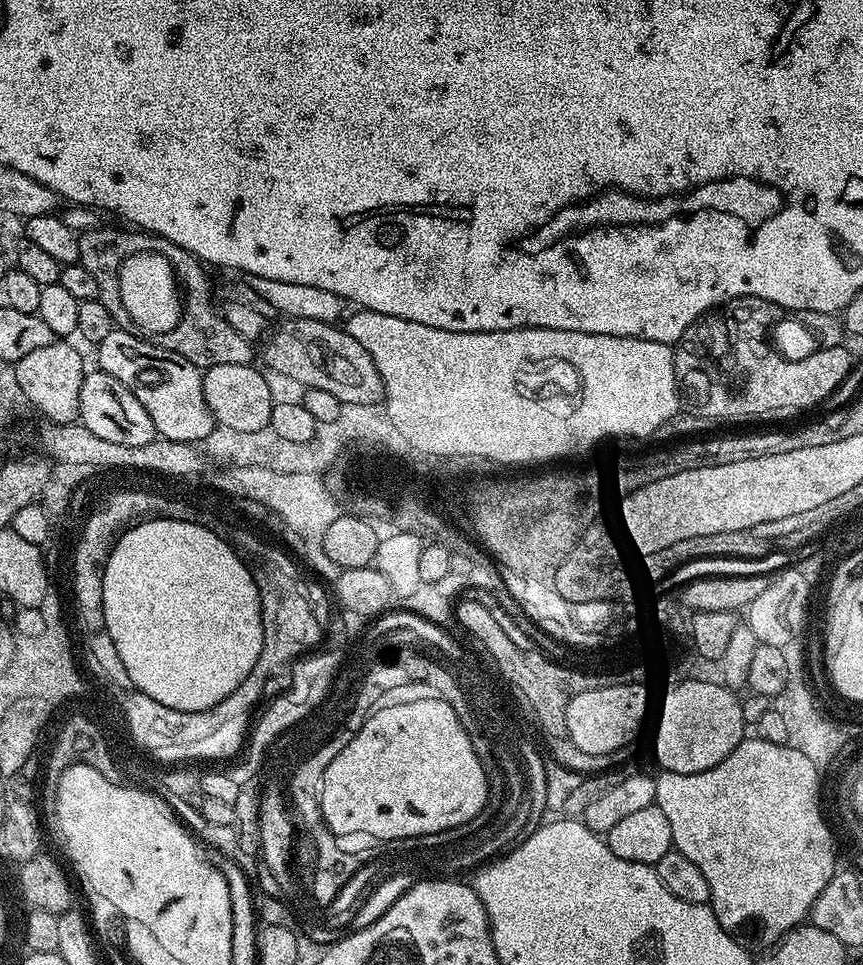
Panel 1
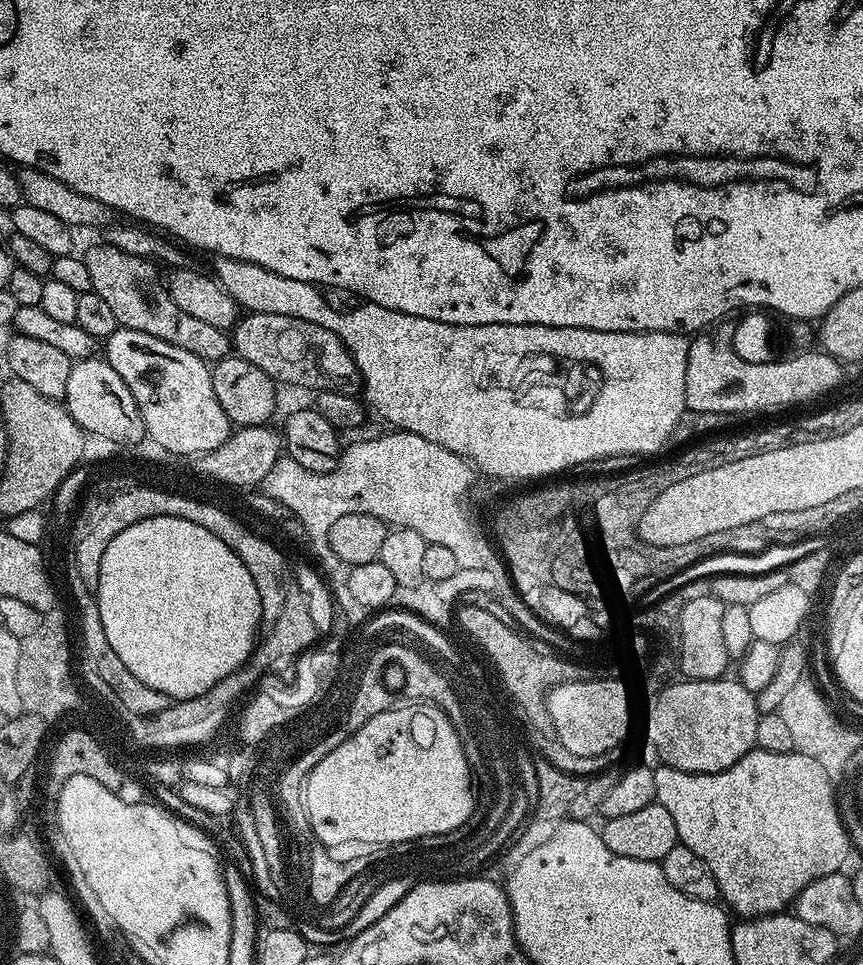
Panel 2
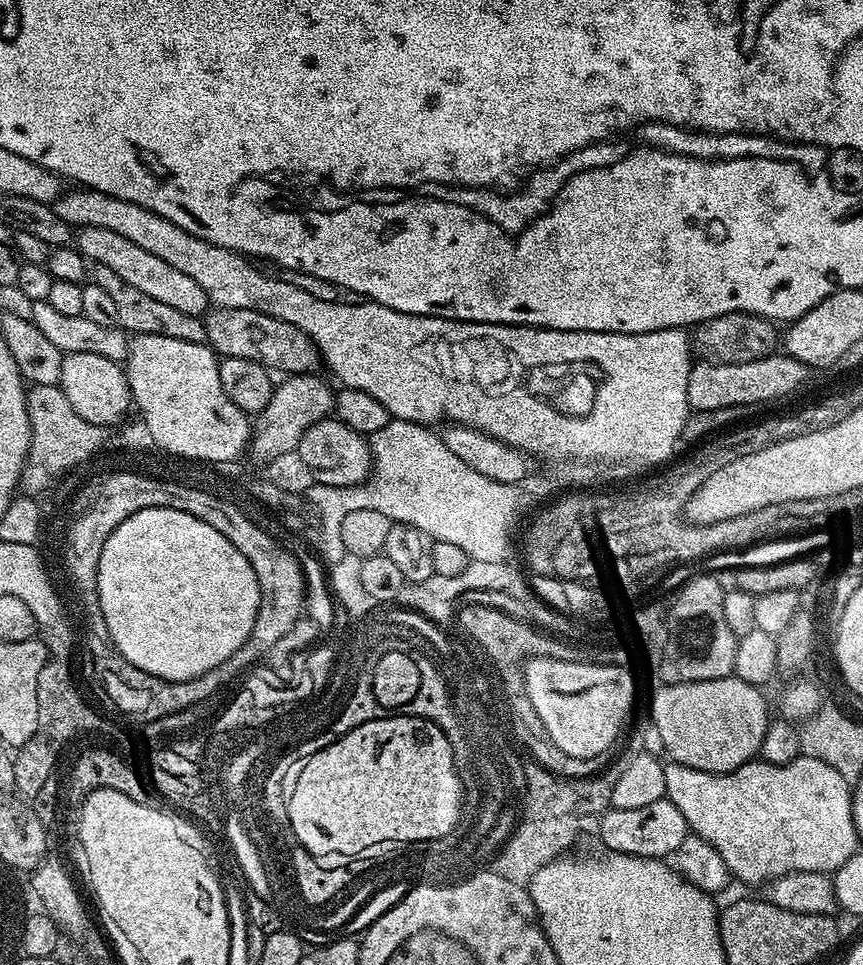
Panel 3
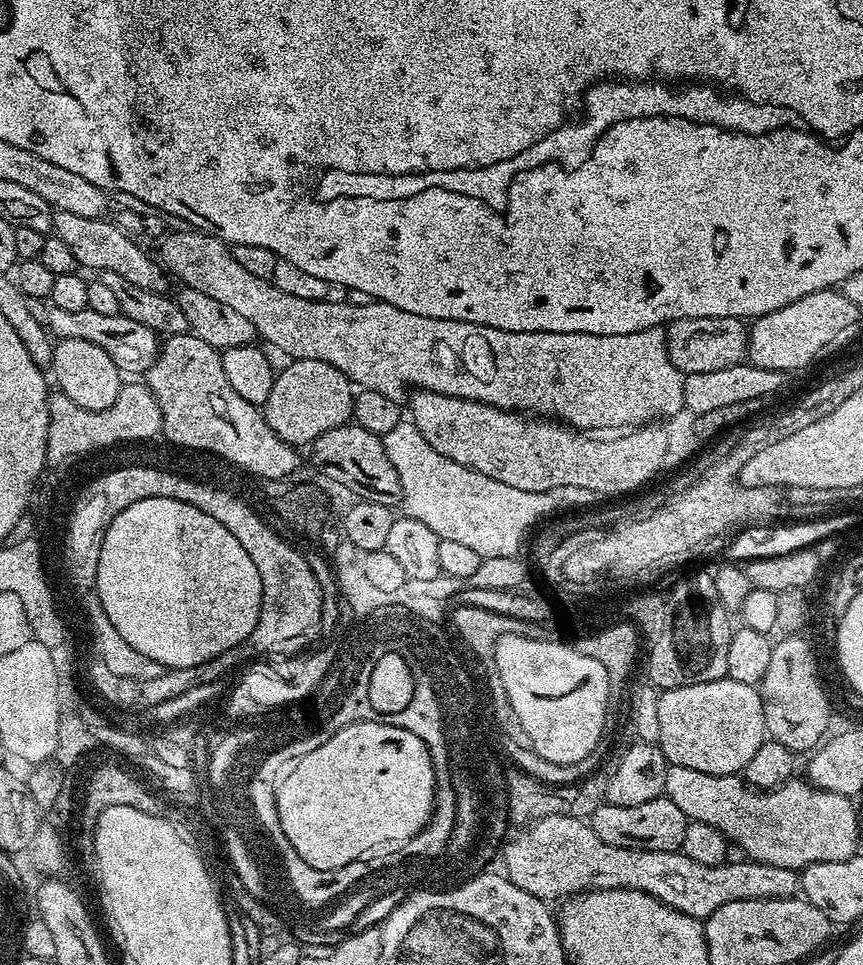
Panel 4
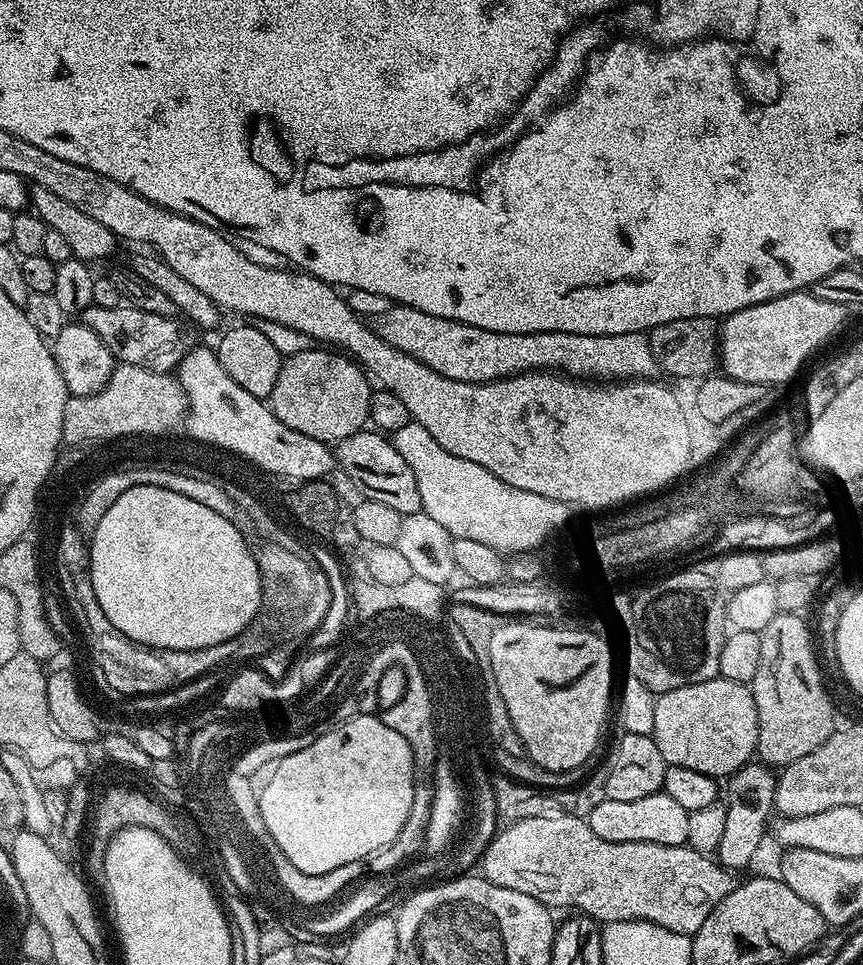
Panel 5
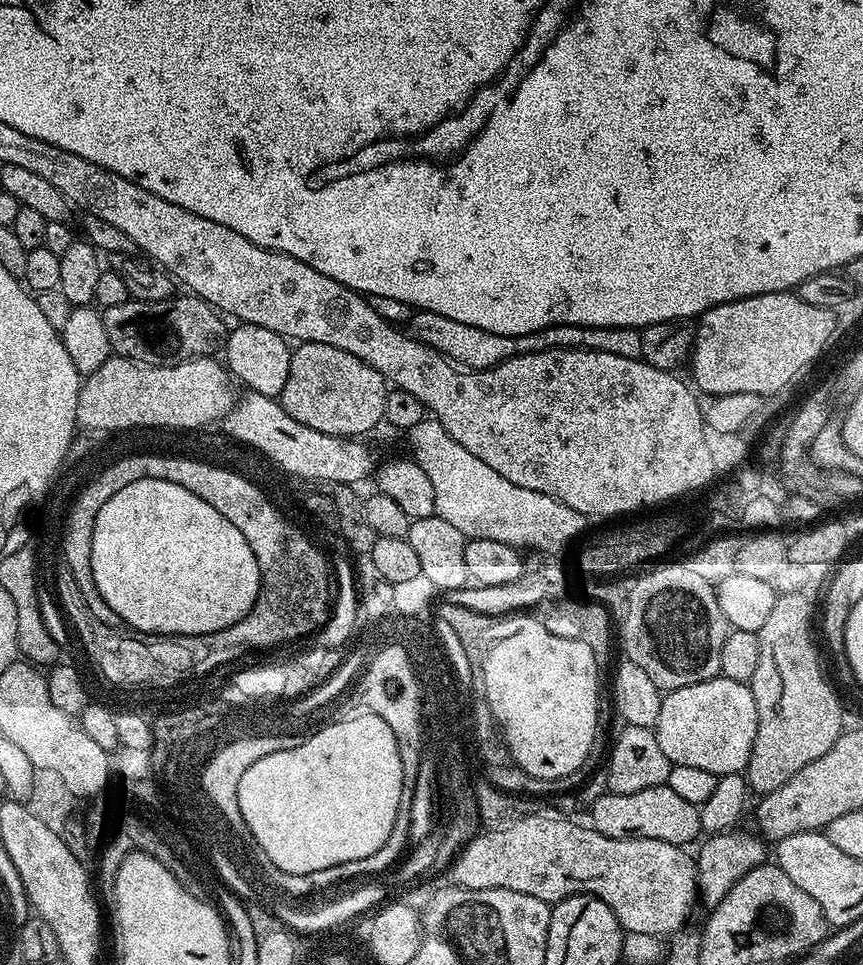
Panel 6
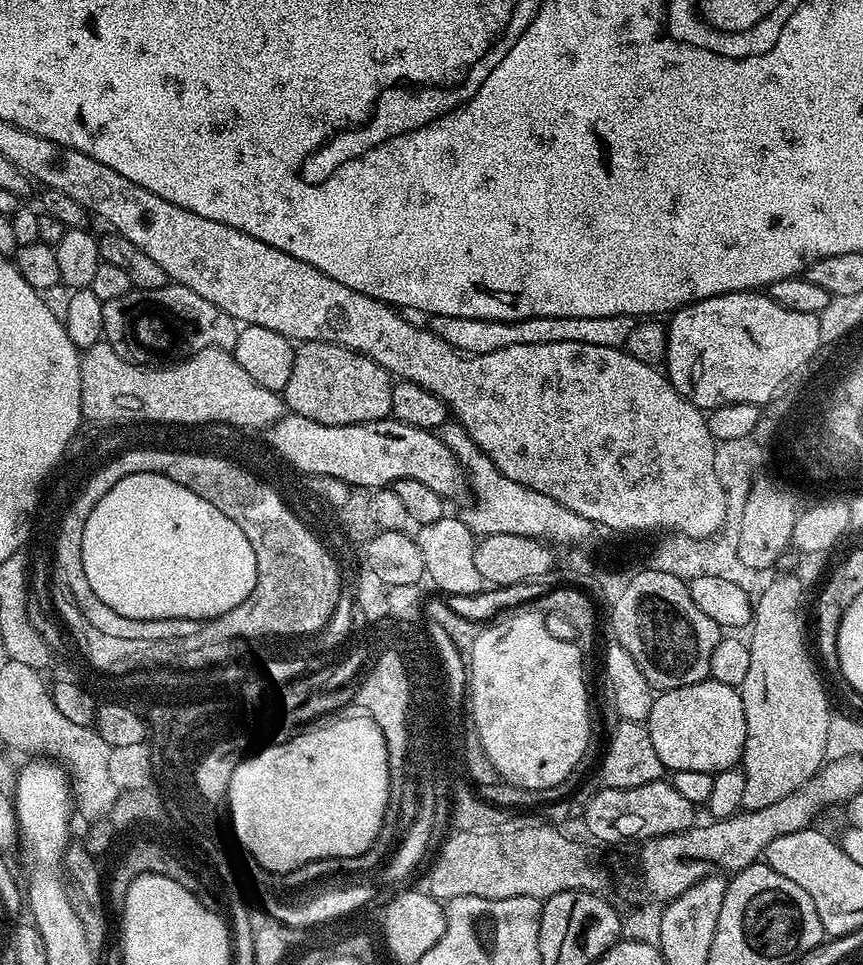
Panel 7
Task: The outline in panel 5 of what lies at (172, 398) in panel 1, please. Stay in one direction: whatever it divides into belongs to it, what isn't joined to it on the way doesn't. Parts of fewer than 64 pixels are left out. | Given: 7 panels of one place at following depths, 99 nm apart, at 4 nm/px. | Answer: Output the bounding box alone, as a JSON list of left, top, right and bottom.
[178,346,333,476]

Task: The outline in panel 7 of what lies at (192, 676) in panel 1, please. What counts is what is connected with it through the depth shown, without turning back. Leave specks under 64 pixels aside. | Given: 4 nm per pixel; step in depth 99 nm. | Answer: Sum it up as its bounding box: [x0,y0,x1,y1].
[82,474,256,622]

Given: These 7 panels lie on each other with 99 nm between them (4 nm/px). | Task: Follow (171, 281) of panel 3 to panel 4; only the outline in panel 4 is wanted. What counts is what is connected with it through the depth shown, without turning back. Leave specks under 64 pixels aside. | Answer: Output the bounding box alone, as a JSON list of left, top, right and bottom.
[52,211,169,293]

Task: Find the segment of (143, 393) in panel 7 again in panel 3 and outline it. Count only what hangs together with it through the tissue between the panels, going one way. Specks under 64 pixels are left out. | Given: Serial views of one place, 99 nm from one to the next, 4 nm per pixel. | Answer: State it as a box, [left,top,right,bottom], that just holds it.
[24,384,101,489]

